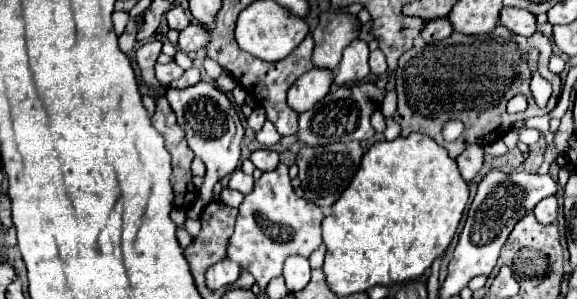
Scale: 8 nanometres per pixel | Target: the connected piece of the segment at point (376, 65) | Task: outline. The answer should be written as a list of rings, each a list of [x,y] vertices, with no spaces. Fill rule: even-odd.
[[[374,50],[374,52],[370,52],[370,70],[376,74],[376,76],[380,76],[380,74],[384,74],[386,70],[388,70],[388,64],[386,64],[386,56],[382,54],[382,50]]]

